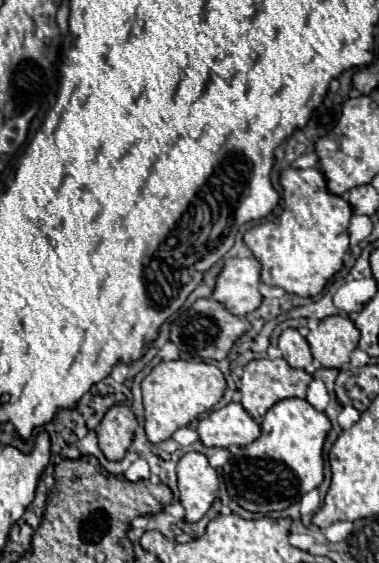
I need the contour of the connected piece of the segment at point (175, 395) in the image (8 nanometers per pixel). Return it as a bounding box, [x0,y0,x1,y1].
[143,361,227,443]

